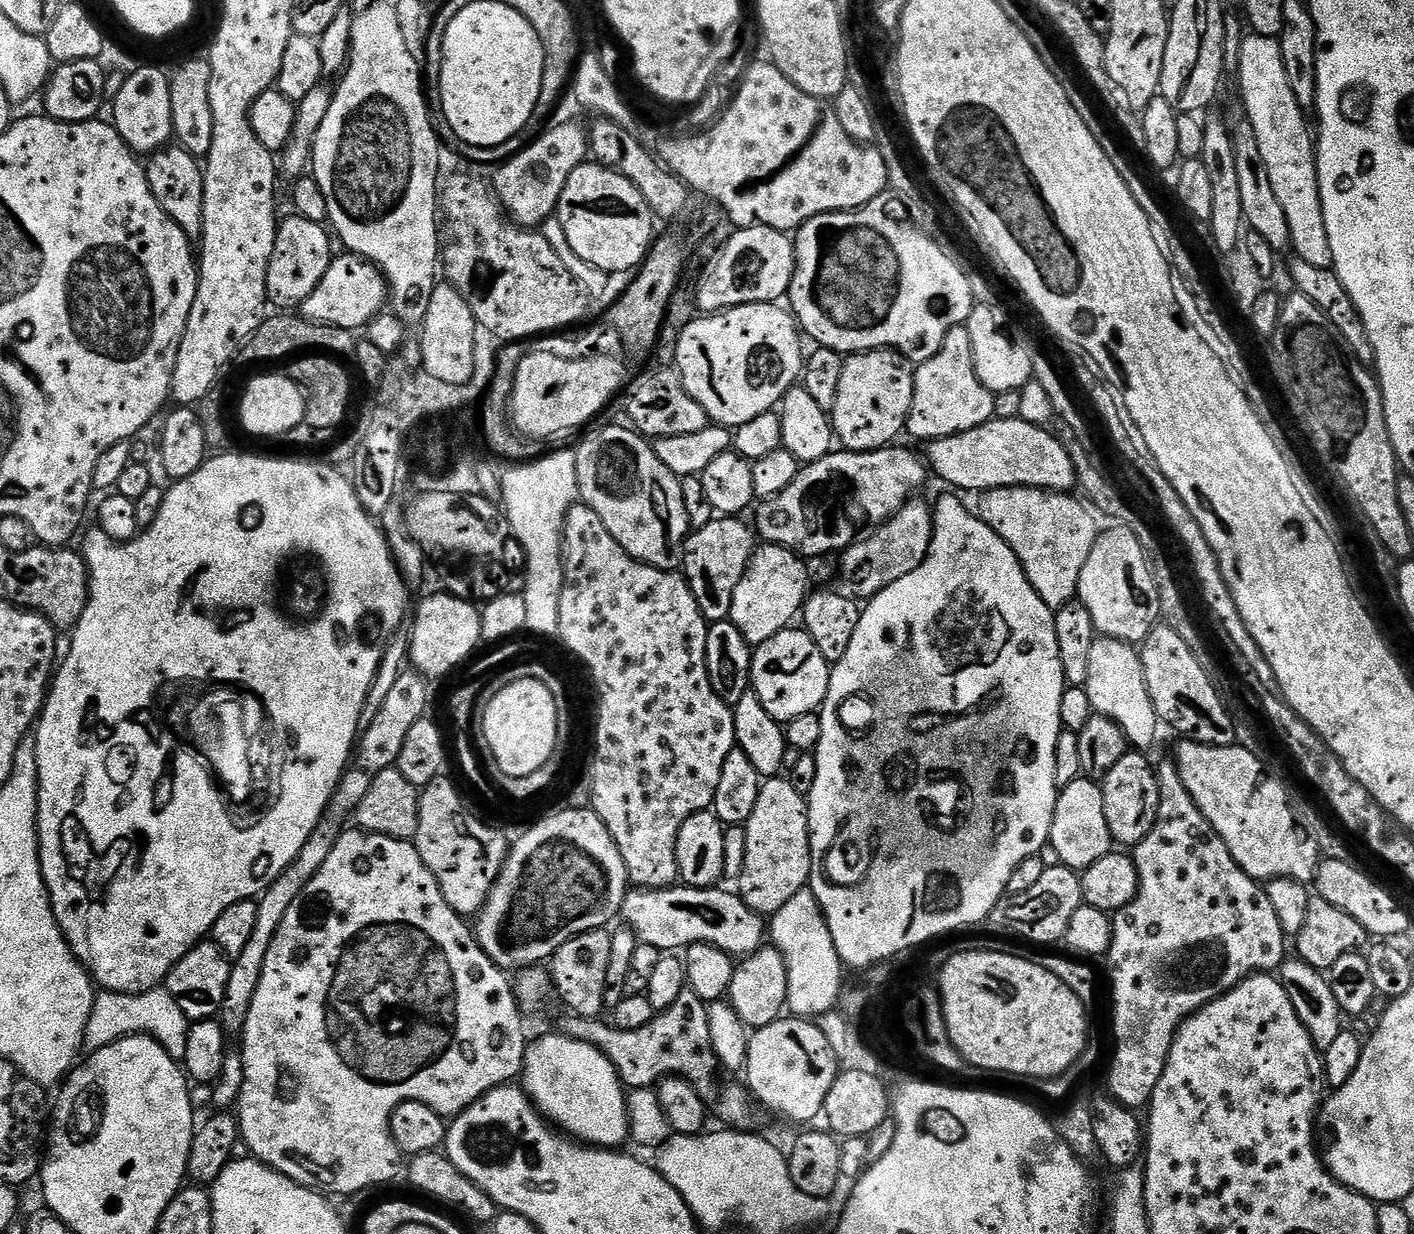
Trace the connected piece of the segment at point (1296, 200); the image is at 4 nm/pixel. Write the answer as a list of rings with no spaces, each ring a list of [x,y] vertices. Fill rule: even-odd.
[[[1248,34],[1245,40],[1239,41],[1240,96],[1244,99],[1242,111],[1247,116],[1250,126],[1254,126],[1254,138],[1258,140],[1258,150],[1262,152],[1262,162],[1266,162],[1266,170],[1270,170],[1270,186],[1274,186],[1274,195],[1286,213],[1286,222],[1290,226],[1290,248],[1295,255],[1319,268],[1332,268],[1330,254],[1330,238],[1326,238],[1326,222],[1322,214],[1322,198],[1320,183],[1316,173],[1316,150],[1313,133],[1308,133],[1308,124],[1304,121],[1305,109],[1298,106],[1294,98],[1294,90],[1290,90],[1290,82],[1286,79],[1286,66],[1282,66],[1282,50],[1280,41],[1275,36],[1258,36]]]

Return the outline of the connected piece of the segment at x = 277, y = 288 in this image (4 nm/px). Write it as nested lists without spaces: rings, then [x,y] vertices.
[[[289,214],[279,221],[274,242],[274,254],[268,259],[268,298],[277,309],[292,310],[303,305],[305,298],[322,282],[322,274],[334,258],[329,229],[306,218]]]

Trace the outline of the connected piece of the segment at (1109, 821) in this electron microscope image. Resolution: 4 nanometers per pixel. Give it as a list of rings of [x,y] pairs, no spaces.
[[[1130,750],[1118,760],[1117,765],[1106,774],[1102,781],[1102,807],[1106,810],[1106,826],[1110,826],[1110,834],[1117,845],[1129,844],[1135,846],[1145,840],[1150,830],[1156,825],[1158,818],[1158,802],[1160,787],[1156,777],[1156,768],[1147,760],[1145,753],[1140,750]]]

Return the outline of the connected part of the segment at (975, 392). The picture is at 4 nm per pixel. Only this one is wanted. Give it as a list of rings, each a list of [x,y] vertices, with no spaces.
[[[967,327],[950,330],[938,354],[919,361],[915,373],[914,402],[910,406],[906,429],[907,435],[912,435],[914,439],[921,442],[941,440],[966,430],[974,430],[974,426],[982,426],[995,417],[996,397],[990,389],[982,386],[974,370],[974,346],[970,346]]]

